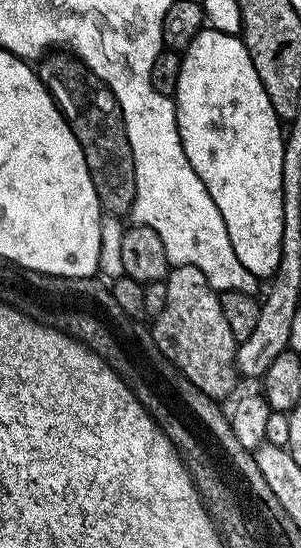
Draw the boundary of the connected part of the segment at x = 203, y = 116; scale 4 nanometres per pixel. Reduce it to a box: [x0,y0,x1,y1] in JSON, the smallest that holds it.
[173,25,285,280]

